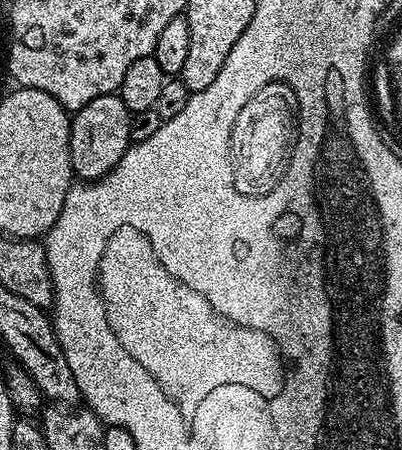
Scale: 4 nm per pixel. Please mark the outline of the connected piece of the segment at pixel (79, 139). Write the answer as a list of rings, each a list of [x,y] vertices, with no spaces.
[[[108,93],[99,99],[91,99],[87,107],[76,110],[69,123],[69,158],[74,178],[82,182],[98,181],[107,171],[123,159],[129,150],[129,108],[123,103],[120,95]]]

